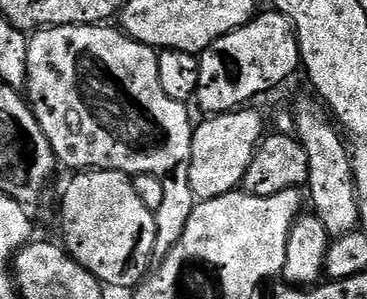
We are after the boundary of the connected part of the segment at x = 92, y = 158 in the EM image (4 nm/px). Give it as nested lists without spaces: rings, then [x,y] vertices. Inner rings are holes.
[[[62,25],[61,27],[41,27],[35,32],[28,41],[28,56],[26,57],[28,66],[28,86],[26,88],[26,98],[28,106],[31,107],[42,133],[50,141],[54,149],[57,160],[72,169],[91,169],[94,171],[123,171],[129,177],[138,175],[153,175],[164,181],[164,211],[156,215],[156,244],[154,245],[153,260],[159,261],[165,259],[174,249],[178,237],[186,229],[186,221],[190,221],[190,213],[196,208],[198,200],[190,187],[190,169],[191,159],[191,141],[194,128],[194,120],[188,116],[189,108],[183,103],[174,101],[174,97],[166,97],[162,90],[162,85],[158,82],[158,54],[153,48],[142,45],[138,41],[131,39],[129,35],[124,34],[116,25]]]

